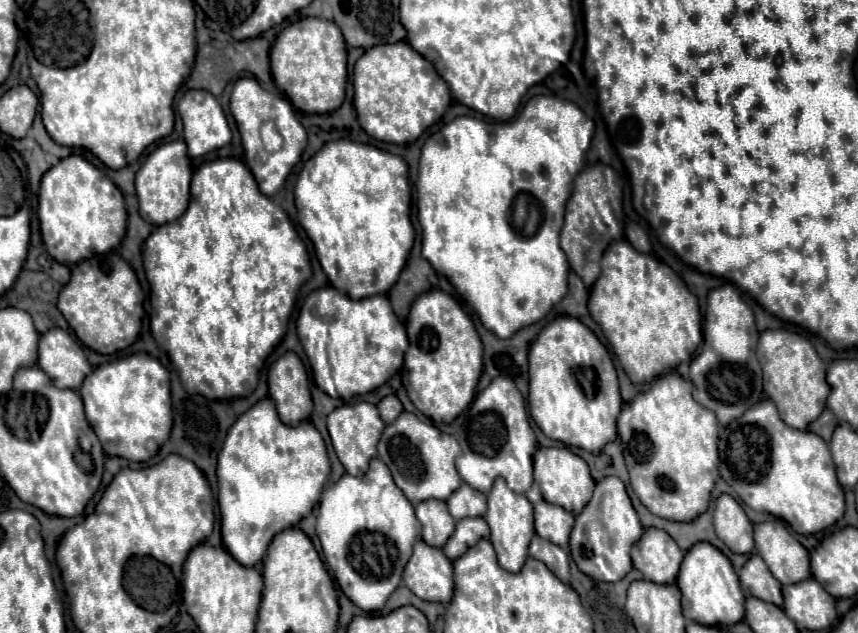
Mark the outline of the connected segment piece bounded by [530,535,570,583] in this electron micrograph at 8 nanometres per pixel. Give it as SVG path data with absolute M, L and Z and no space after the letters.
M534 537L530 543L530 557L546 563L546 567L564 583L568 583L570 579L570 557L568 553L558 545L542 539L542 537Z

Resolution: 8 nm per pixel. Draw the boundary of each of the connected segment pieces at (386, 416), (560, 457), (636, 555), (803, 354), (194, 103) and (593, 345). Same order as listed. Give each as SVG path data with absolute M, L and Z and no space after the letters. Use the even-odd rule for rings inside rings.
M388 395L378 403L378 411L380 411L384 423L392 423L402 413L402 403L398 401L396 395Z
M538 447L538 451L533 456L533 469L534 481L538 483L540 493L548 503L560 505L566 511L578 515L578 511L582 511L582 507L586 507L586 503L590 501L590 495L594 491L594 479L590 475L586 461L580 459L576 453L572 453L570 449L566 449L566 447L562 447L562 449Z
M646 529L632 549L632 563L652 583L672 583L684 553L676 541L660 529Z
M786 329L764 331L756 347L758 361L764 371L764 391L776 403L782 421L794 429L806 429L826 407L830 385L826 383L826 365L818 357L812 343Z
M186 91L178 101L178 113L184 123L184 141L190 157L220 149L232 137L222 107L208 91Z
M558 317L548 323L538 339L530 347L530 415L542 433L554 441L562 441L568 447L580 447L590 453L600 453L602 447L618 437L616 417L622 409L622 397L618 391L618 377L606 347L596 335L574 317Z

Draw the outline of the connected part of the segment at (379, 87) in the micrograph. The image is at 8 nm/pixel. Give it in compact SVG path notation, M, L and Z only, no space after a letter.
M406 41L370 47L354 65L354 107L362 129L386 143L414 143L450 105L450 89L434 65Z

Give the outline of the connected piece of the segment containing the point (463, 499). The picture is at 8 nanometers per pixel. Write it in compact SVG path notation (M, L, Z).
M462 483L448 499L446 499L450 515L458 521L464 517L482 517L486 513L486 495L474 491L468 483Z

